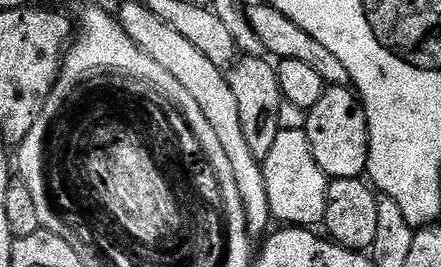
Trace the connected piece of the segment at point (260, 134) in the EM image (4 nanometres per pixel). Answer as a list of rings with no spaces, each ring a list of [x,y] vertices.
[[[247,56],[244,60],[243,57],[236,59],[227,72],[227,81],[229,86],[233,86],[233,94],[237,98],[241,131],[245,133],[249,151],[253,153],[253,158],[262,162],[269,158],[269,149],[273,147],[273,142],[281,131],[285,101],[281,94],[281,86],[277,82],[276,65],[270,59],[259,56]]]

